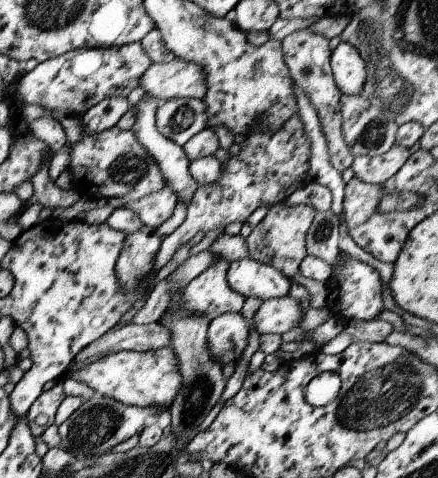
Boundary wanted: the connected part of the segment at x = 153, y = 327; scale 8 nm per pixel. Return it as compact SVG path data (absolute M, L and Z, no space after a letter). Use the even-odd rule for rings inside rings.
M160 322L146 325L129 324L116 332L102 335L92 344L88 344L78 353L75 362L86 362L94 356L102 354L103 357L122 350L146 352L147 350L170 348L170 342L172 342L172 332L164 328Z

